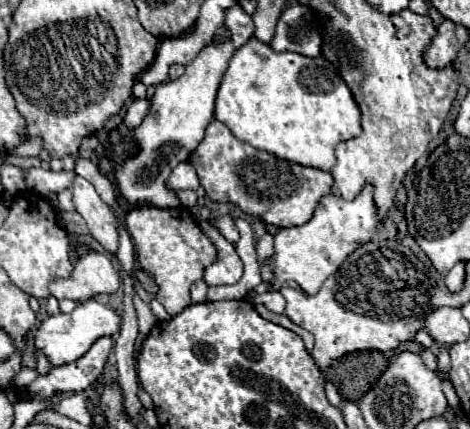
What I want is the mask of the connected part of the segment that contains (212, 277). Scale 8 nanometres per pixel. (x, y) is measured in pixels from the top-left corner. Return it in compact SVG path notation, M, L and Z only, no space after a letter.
M200 222L200 228L206 230L206 234L212 238L212 242L218 248L218 260L206 268L204 280L208 286L222 286L222 284L236 284L242 278L244 266L238 258L234 244L230 244L216 228L212 228L208 222Z

